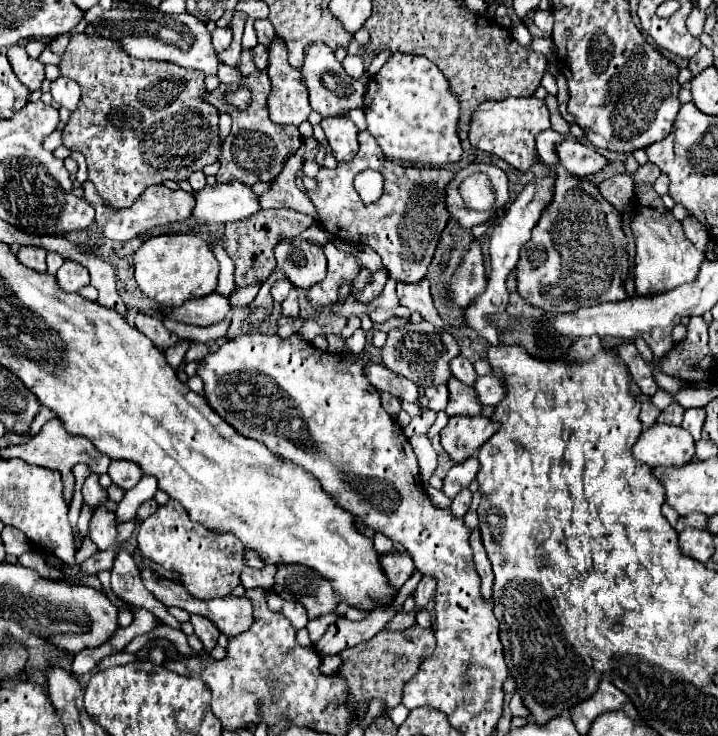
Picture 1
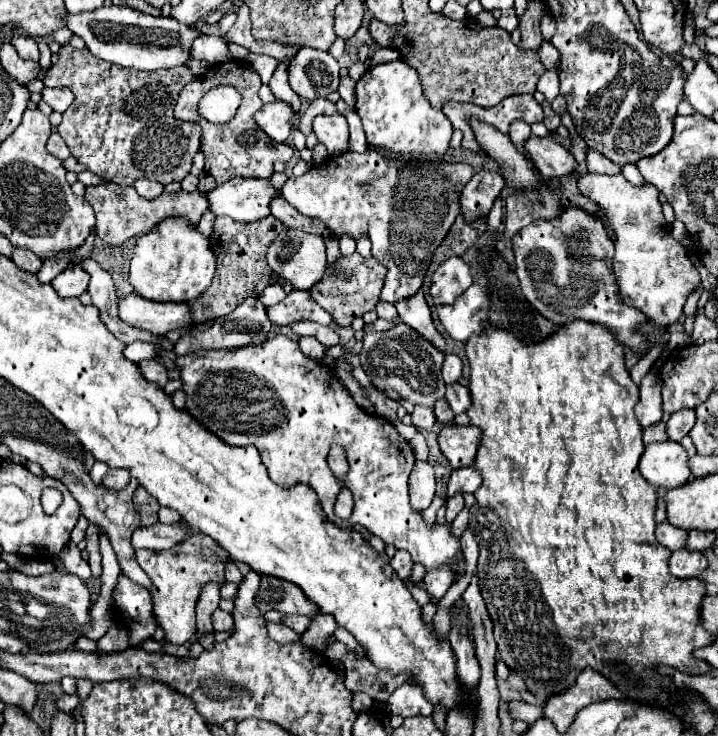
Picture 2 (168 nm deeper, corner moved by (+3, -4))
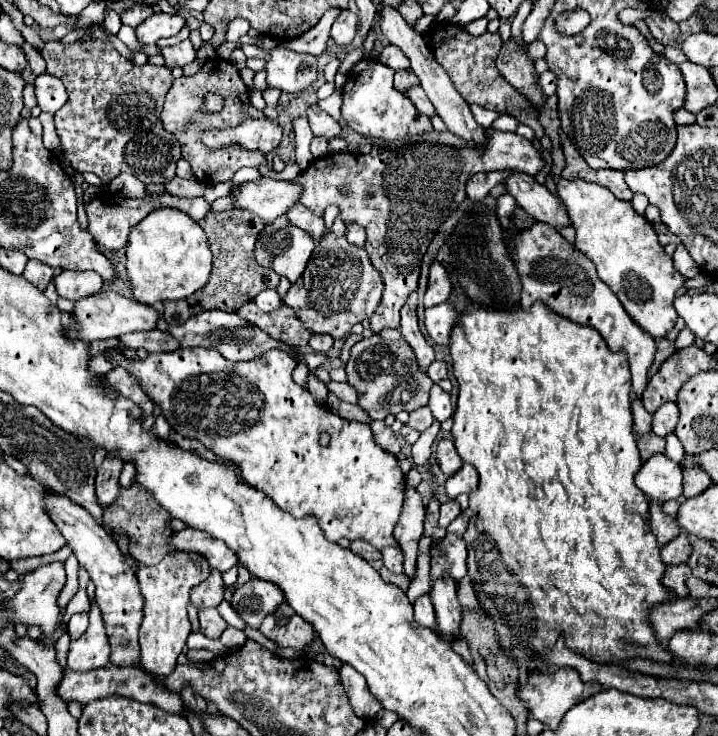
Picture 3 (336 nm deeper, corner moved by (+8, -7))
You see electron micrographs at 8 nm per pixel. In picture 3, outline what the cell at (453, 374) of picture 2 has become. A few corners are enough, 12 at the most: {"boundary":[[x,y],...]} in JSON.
{"boundary":[[432,361],[426,373],[434,383],[448,377],[444,361]]}

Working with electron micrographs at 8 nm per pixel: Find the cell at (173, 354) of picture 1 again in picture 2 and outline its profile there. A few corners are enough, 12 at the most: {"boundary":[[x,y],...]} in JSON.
{"boundary":[[143,360],[139,368],[161,388],[169,380],[167,368],[157,360]]}

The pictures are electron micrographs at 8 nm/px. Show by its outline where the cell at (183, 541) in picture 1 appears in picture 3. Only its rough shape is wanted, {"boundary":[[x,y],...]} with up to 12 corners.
{"boundary":[[194,553],[138,565],[140,667],[170,675],[186,647],[190,589],[210,573]]}

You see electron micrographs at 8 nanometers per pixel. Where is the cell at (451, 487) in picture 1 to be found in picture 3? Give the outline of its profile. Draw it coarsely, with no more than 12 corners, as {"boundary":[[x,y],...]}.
{"boundary":[[470,463],[446,481],[450,499],[478,487],[478,471]]}

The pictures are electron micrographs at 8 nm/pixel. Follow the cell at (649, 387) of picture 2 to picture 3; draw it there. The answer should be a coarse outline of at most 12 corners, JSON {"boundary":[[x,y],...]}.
{"boundary":[[632,399],[634,431],[650,433],[652,413],[648,413],[640,399]]}

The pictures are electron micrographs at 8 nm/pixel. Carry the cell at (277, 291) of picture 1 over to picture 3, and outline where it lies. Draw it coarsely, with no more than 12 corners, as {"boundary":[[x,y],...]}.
{"boundary":[[276,289],[256,295],[254,303],[262,311],[274,311],[280,303]]}

